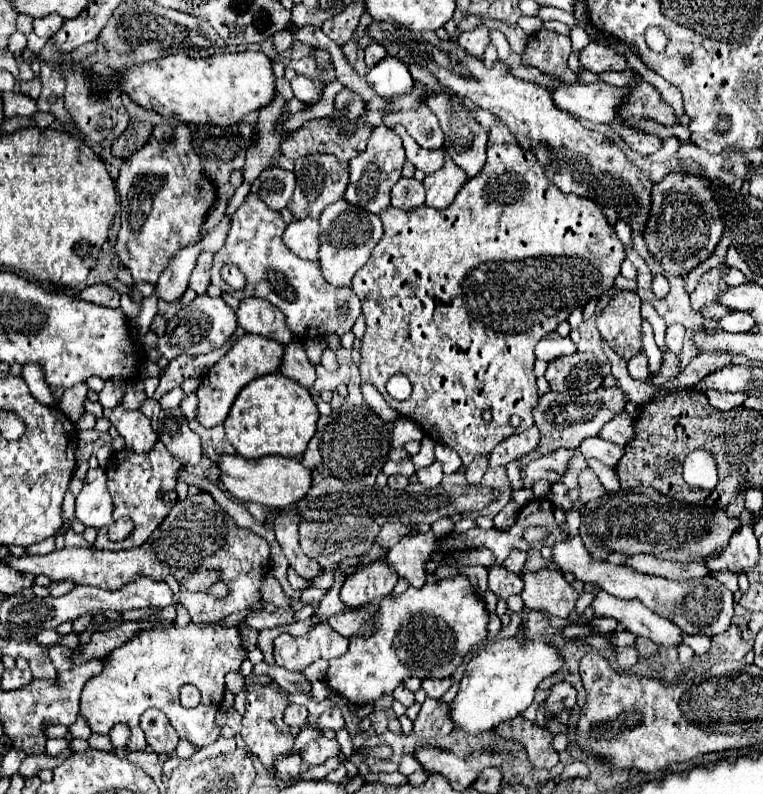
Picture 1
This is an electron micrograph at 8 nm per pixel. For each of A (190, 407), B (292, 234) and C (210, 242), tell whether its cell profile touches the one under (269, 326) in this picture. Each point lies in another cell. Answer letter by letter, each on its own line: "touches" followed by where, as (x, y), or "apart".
A: apart
B: apart
C: apart

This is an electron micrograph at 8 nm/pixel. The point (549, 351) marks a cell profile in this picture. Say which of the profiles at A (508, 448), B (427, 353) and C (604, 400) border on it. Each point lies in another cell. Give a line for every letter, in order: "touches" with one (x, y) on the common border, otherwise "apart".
A: apart
B: touches (538, 342)
C: apart

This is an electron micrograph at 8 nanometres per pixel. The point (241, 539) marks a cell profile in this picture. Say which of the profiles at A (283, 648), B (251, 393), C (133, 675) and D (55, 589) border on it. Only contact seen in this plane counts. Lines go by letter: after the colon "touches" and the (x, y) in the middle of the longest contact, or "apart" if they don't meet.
A: apart
B: apart
C: touches (204, 623)
D: touches (64, 580)

